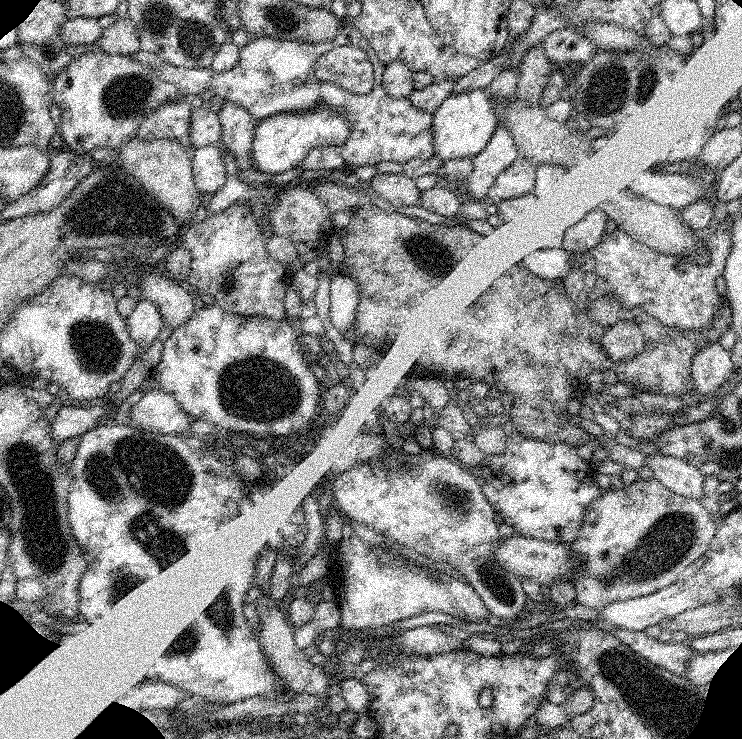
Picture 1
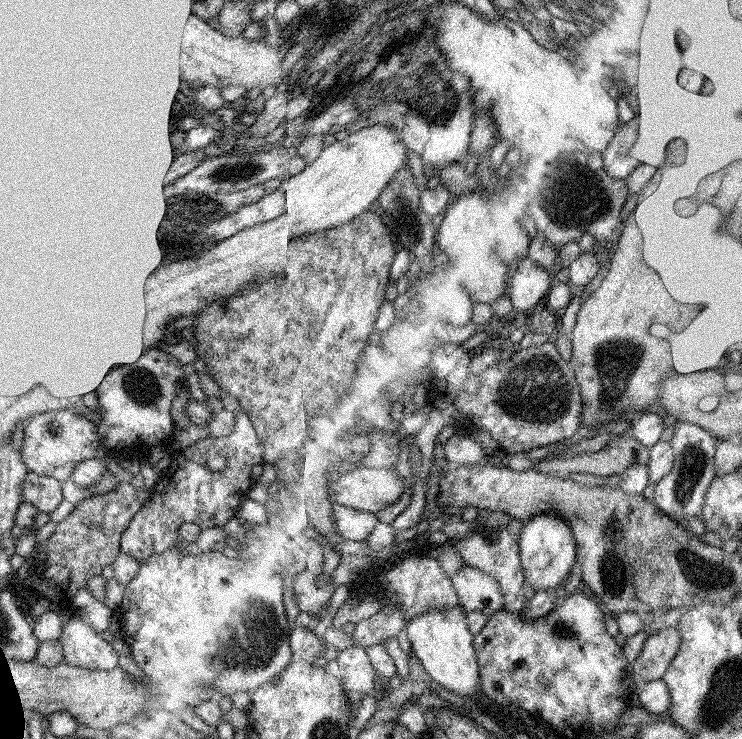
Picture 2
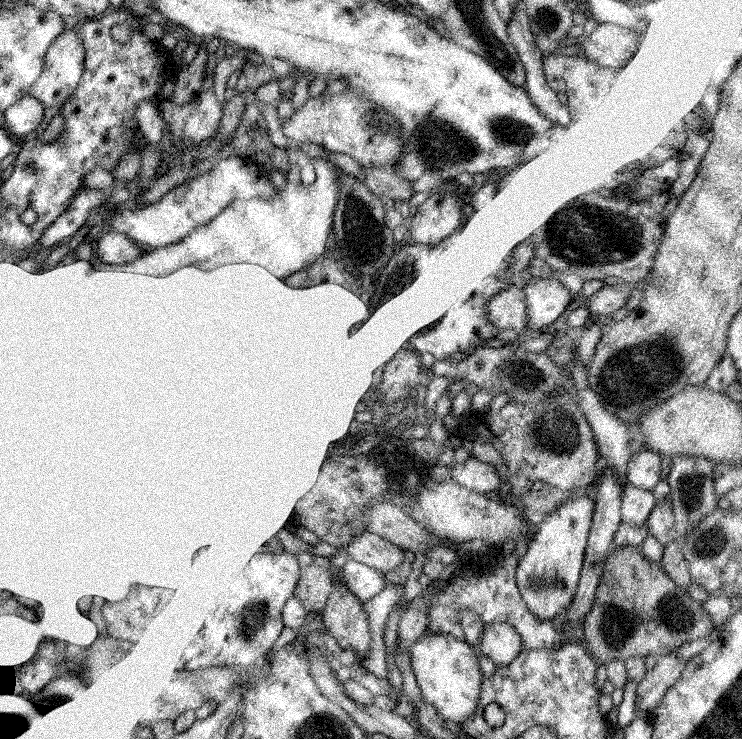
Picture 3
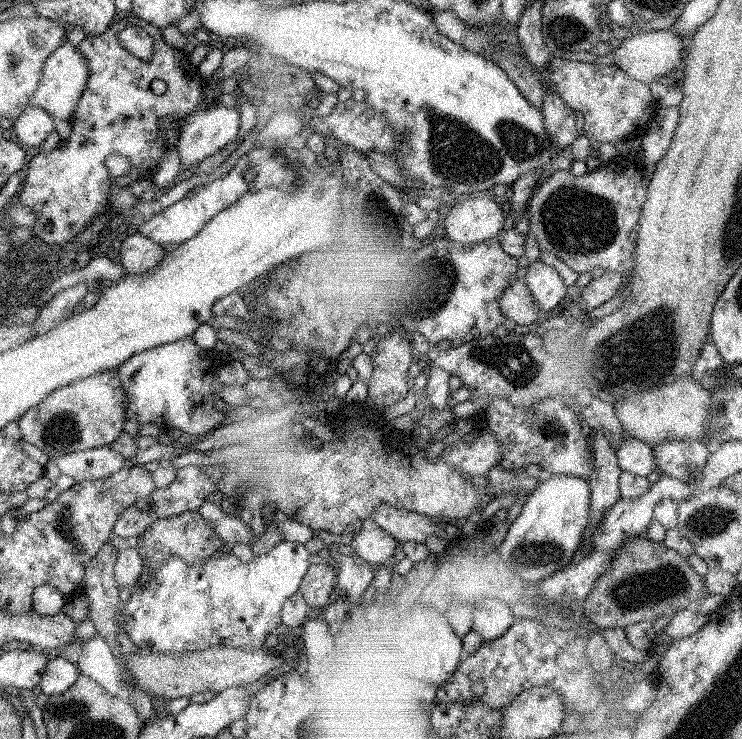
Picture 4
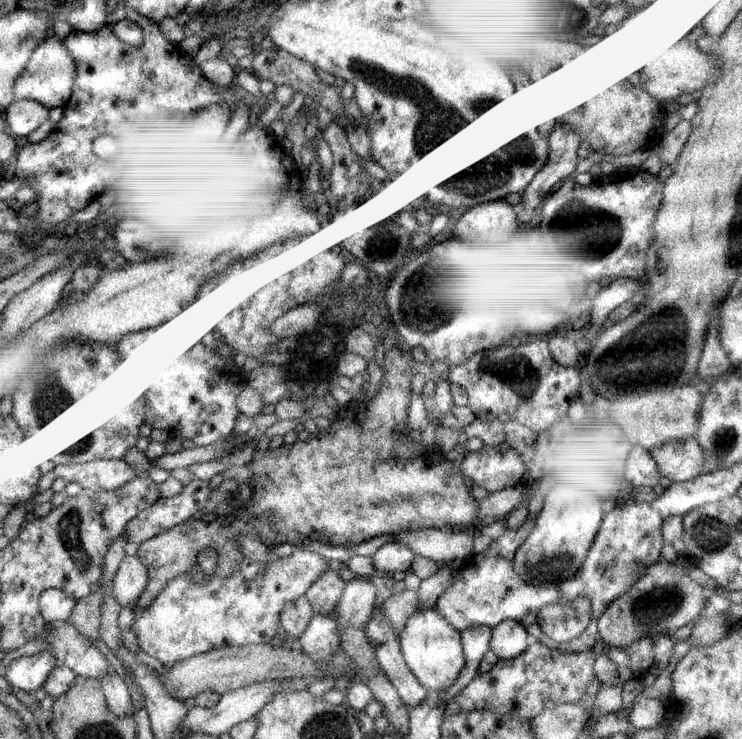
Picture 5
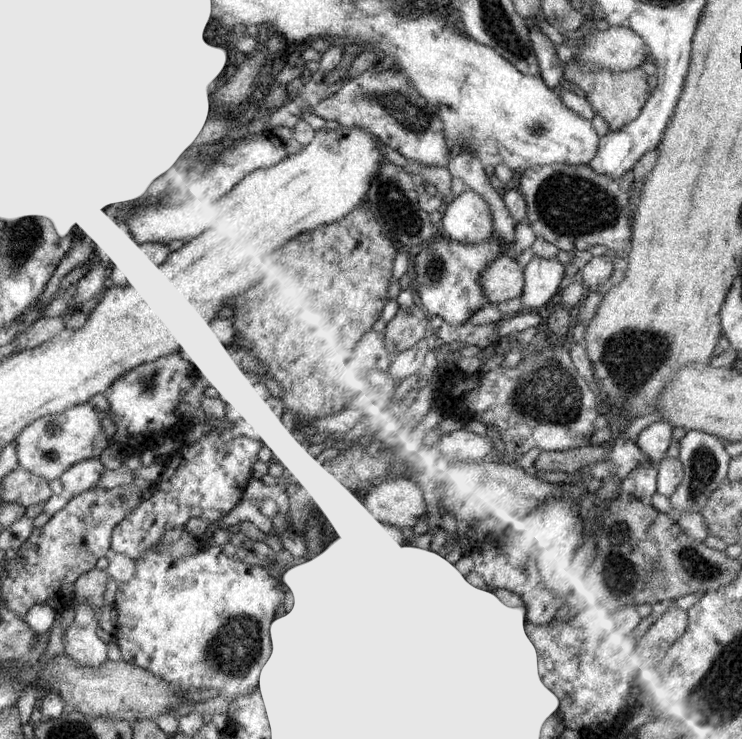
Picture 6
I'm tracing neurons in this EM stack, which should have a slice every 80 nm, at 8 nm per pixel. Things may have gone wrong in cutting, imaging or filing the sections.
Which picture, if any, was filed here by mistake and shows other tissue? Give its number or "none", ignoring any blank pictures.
none

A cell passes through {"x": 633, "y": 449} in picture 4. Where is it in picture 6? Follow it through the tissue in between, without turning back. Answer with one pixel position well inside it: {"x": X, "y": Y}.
{"x": 655, "y": 440}

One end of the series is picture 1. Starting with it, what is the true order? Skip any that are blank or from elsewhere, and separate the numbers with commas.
1, 5, 4, 3, 6, 2

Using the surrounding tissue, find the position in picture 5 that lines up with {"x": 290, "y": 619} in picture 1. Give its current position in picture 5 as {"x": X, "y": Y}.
{"x": 306, "y": 102}

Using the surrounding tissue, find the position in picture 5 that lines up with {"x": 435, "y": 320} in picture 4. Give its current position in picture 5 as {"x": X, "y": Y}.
{"x": 442, "y": 331}

